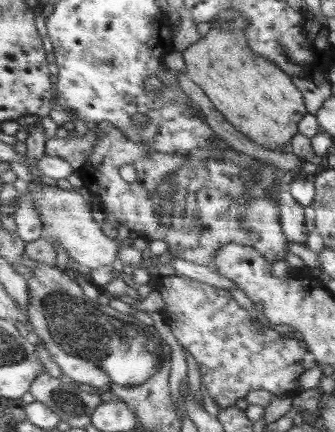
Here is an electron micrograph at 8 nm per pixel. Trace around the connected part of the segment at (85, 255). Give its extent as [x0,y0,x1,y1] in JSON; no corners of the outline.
[28,183,122,269]

